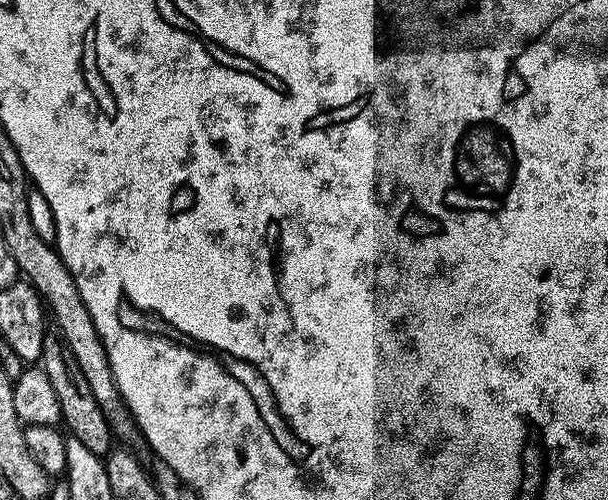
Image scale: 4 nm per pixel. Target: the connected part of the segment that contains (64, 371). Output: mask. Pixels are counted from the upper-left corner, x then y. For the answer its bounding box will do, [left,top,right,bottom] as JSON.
[42,331,114,459]

